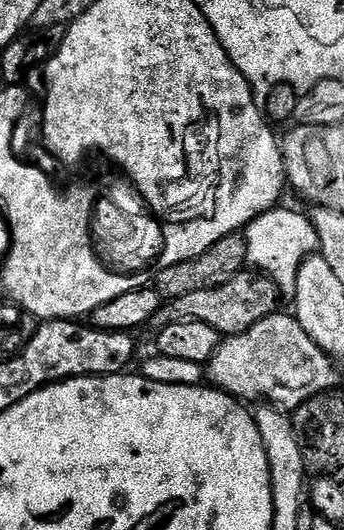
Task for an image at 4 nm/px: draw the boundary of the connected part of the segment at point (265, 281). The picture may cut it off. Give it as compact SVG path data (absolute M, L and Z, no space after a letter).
M247 269L237 274L229 283L216 289L200 290L187 296L165 302L152 316L149 326L159 331L168 325L183 323L186 320L200 320L202 324L212 325L221 336L239 335L252 325L277 312L280 292L278 286L266 275Z

